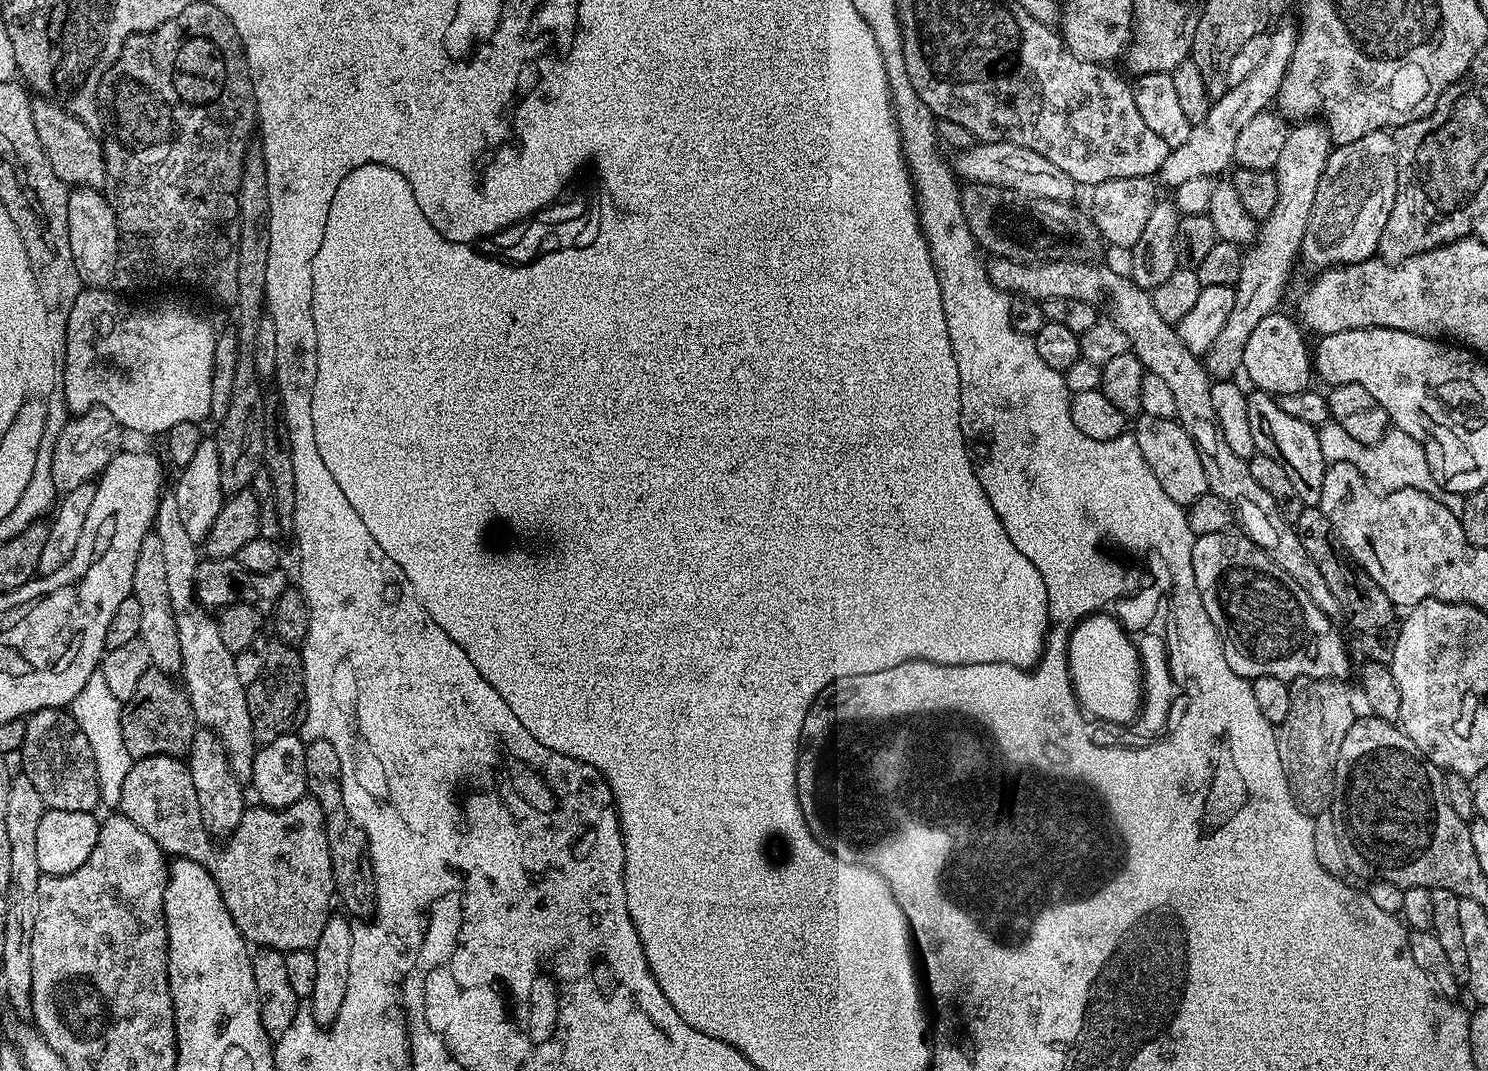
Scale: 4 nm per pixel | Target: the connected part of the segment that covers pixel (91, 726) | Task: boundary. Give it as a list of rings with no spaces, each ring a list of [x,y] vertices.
[[[97,670],[90,674],[86,686],[78,690],[78,694],[73,698],[70,705],[72,717],[78,722],[82,734],[86,734],[86,742],[90,742],[90,750],[96,759],[96,773],[100,783],[100,798],[106,805],[119,805],[122,782],[126,779],[126,774],[130,774],[132,759],[130,754],[126,754],[126,746],[122,742],[122,718],[120,709],[122,701],[114,698],[106,678]]]

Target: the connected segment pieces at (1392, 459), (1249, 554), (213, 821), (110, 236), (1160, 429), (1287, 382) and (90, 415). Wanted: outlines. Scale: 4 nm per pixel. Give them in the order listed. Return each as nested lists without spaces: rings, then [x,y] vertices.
[[[1329,422],[1318,430],[1318,446],[1322,446],[1322,458],[1325,462],[1328,464],[1338,462],[1353,464],[1377,489],[1413,488],[1422,490],[1436,500],[1442,501],[1446,510],[1450,510],[1455,516],[1463,517],[1464,515],[1465,497],[1458,492],[1448,492],[1441,486],[1430,470],[1430,462],[1426,462],[1424,447],[1400,428],[1393,427],[1377,444],[1363,444],[1354,442],[1354,438],[1350,438],[1350,434],[1346,434],[1346,430],[1342,430],[1342,426]]]
[[[1227,528],[1218,534],[1202,534],[1192,541],[1192,565],[1194,566],[1194,582],[1200,591],[1202,606],[1206,606],[1206,614],[1210,622],[1220,631],[1220,639],[1224,642],[1226,662],[1230,662],[1230,670],[1249,681],[1260,676],[1282,678],[1289,682],[1299,676],[1306,678],[1330,678],[1344,680],[1348,672],[1348,652],[1344,649],[1344,640],[1335,628],[1333,617],[1327,616],[1314,602],[1310,602],[1310,594],[1286,574],[1259,546],[1244,535],[1243,531]]]
[[[197,730],[192,739],[192,748],[186,757],[188,773],[194,778],[194,794],[198,798],[198,806],[202,810],[202,822],[216,838],[227,838],[242,822],[242,814],[246,807],[242,781],[230,770],[228,756],[224,752],[222,742],[213,732]]]
[[[76,186],[68,193],[68,245],[81,285],[108,288],[113,283],[120,239],[116,211],[100,188]]]
[[[1141,415],[1135,424],[1134,435],[1138,450],[1142,450],[1146,466],[1154,470],[1158,486],[1162,486],[1162,490],[1166,490],[1166,494],[1170,494],[1170,498],[1174,498],[1174,502],[1181,506],[1193,504],[1199,496],[1205,496],[1209,490],[1200,451],[1194,446],[1190,434],[1186,434],[1180,421],[1175,418]]]
[[[1283,311],[1270,313],[1258,322],[1254,334],[1246,341],[1244,351],[1243,375],[1248,375],[1261,392],[1279,398],[1282,394],[1294,394],[1309,387],[1308,380],[1314,376],[1314,360],[1310,355],[1310,344],[1304,341],[1305,333],[1295,319],[1283,316]]]
[[[91,408],[65,419],[62,430],[58,434],[58,442],[54,442],[54,458],[50,458],[57,493],[63,494],[83,484],[93,483],[103,472],[104,467],[116,457],[116,453],[121,451],[120,439],[124,436],[123,430],[125,431],[122,421],[108,408]]]

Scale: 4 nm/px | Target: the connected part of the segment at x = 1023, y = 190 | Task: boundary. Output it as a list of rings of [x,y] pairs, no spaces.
[[[976,142],[971,148],[955,153],[956,161],[950,167],[961,181],[969,184],[985,184],[986,186],[1002,186],[1014,190],[1030,198],[1046,198],[1047,200],[1071,201],[1072,195],[1078,192],[1078,185],[1070,174],[1066,174],[1054,162],[1042,158],[1034,150],[1026,150],[1026,146],[1014,146],[1010,142]]]

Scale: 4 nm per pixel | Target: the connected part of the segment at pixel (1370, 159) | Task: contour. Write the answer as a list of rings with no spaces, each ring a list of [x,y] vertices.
[[[1387,131],[1371,132],[1358,142],[1333,147],[1300,244],[1303,259],[1308,259],[1316,270],[1373,259],[1379,253],[1382,230],[1386,230],[1386,218],[1390,218],[1395,201],[1396,141]]]

